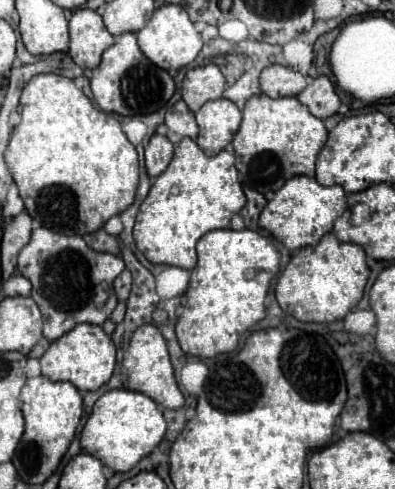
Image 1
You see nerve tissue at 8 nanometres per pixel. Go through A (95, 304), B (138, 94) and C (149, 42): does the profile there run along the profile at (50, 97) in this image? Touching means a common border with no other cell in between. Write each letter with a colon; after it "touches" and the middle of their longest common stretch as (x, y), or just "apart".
A: touches (58, 232)
B: touches (103, 110)
C: apart

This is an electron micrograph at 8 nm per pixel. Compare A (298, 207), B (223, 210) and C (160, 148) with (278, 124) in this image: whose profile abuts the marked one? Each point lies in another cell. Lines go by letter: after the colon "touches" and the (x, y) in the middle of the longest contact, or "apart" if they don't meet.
A: touches (291, 177)
B: touches (236, 168)
C: apart

